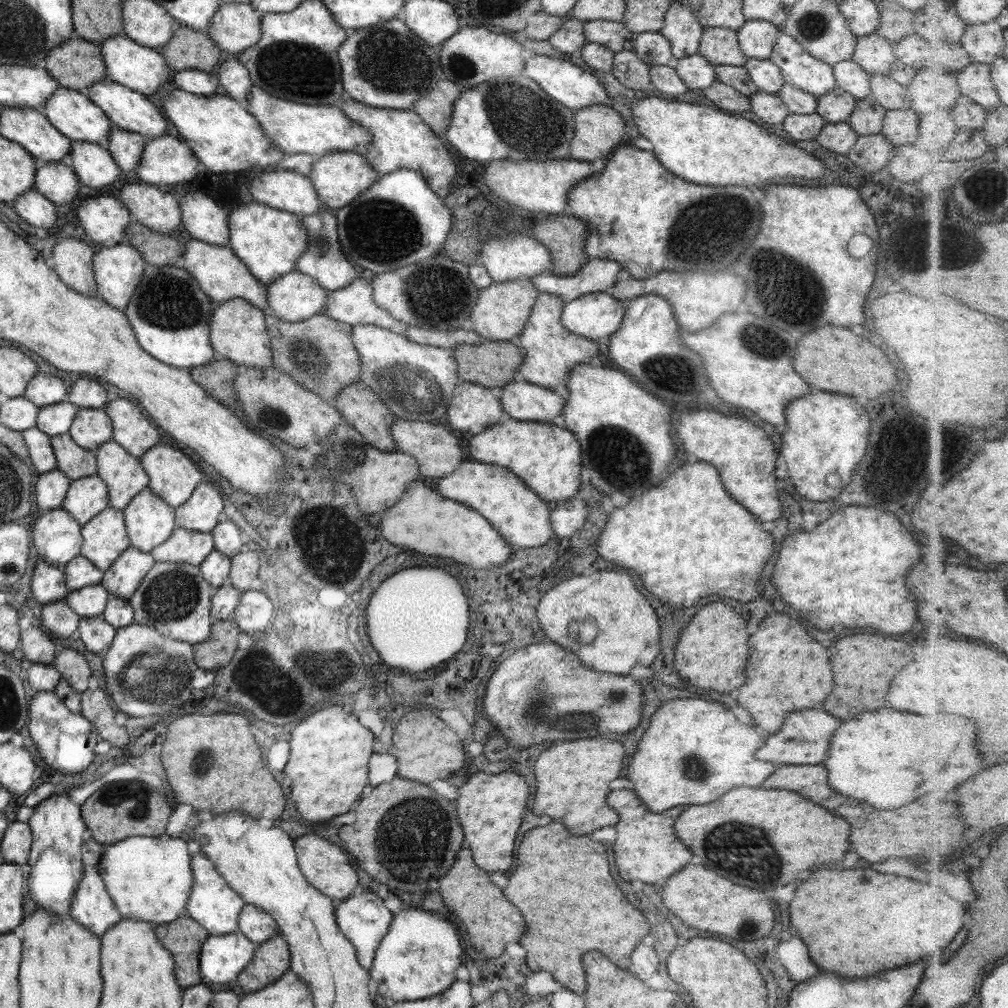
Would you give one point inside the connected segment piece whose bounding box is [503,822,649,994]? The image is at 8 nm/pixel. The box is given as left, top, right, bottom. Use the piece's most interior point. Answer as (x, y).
(561, 884)

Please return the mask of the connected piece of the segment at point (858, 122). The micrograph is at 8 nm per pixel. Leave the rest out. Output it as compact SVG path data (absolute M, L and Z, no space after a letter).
M872 97L858 99L847 123L858 136L874 135L881 130L885 112Z

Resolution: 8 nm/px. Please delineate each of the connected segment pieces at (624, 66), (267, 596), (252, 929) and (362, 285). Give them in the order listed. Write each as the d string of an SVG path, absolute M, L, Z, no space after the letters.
M627 47L614 53L610 71L625 88L644 91L650 82L648 67L630 47Z
M249 589L242 592L230 619L241 631L250 635L256 630L266 630L273 621L274 613L275 604L271 592Z
M244 904L237 918L238 931L253 943L262 943L278 934L273 918L253 905Z
M358 276L345 288L330 291L323 314L349 327L372 325L403 335L407 325L375 306L371 296L371 283Z

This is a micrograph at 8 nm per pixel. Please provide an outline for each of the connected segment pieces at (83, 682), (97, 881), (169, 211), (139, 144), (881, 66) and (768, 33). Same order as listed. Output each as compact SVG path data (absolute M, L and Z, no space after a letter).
M67 647L61 650L54 656L51 666L59 672L75 692L82 693L87 689L87 678L91 670L88 662L75 649Z
M85 865L74 889L69 909L73 922L93 931L99 938L110 926L122 920L107 891L96 865Z
M139 182L127 183L119 192L118 198L133 222L163 235L169 235L179 226L181 209L173 195L161 191L157 186Z
M113 125L109 129L108 151L115 164L123 172L133 172L141 160L146 138Z
M877 31L858 37L852 61L865 72L890 72L891 63L901 56L901 49Z
M751 19L744 21L743 26L736 31L737 42L747 58L765 60L769 58L779 32L778 26L773 23Z

